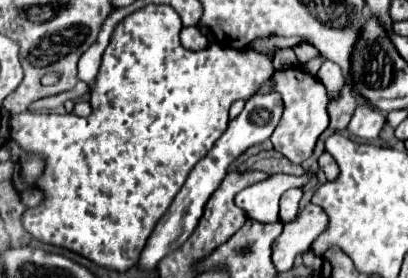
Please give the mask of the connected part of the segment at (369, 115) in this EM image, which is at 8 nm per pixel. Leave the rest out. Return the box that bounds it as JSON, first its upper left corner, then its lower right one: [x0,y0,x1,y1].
[347,106,385,140]

